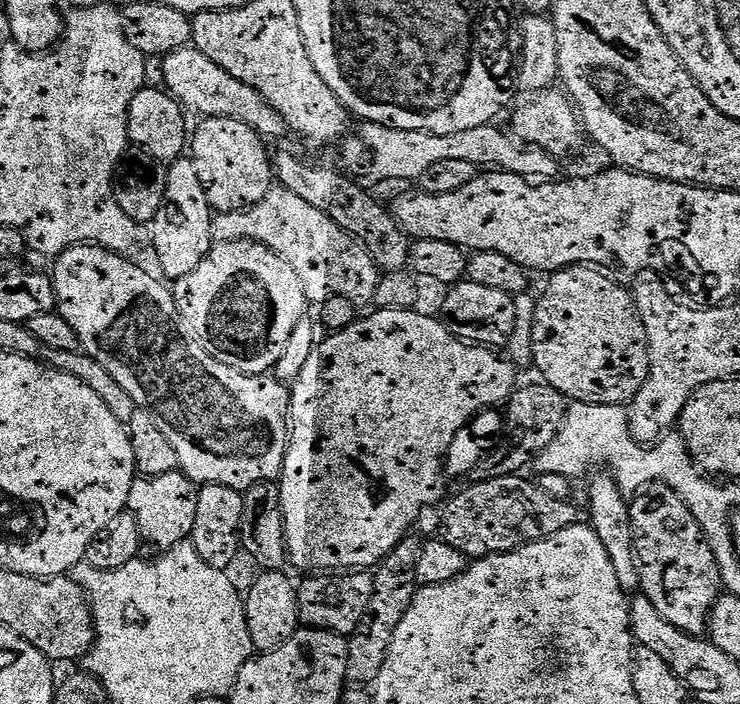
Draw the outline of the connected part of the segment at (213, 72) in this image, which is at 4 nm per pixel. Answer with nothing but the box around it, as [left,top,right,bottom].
[162,46,258,122]

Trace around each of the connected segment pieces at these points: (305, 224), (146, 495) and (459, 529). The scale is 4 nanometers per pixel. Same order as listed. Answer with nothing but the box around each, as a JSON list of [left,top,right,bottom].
[[212,187,381,306],[127,470,202,550],[439,474,589,558]]

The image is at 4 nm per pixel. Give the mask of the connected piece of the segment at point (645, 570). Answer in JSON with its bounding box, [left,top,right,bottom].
[630,483,722,610]

